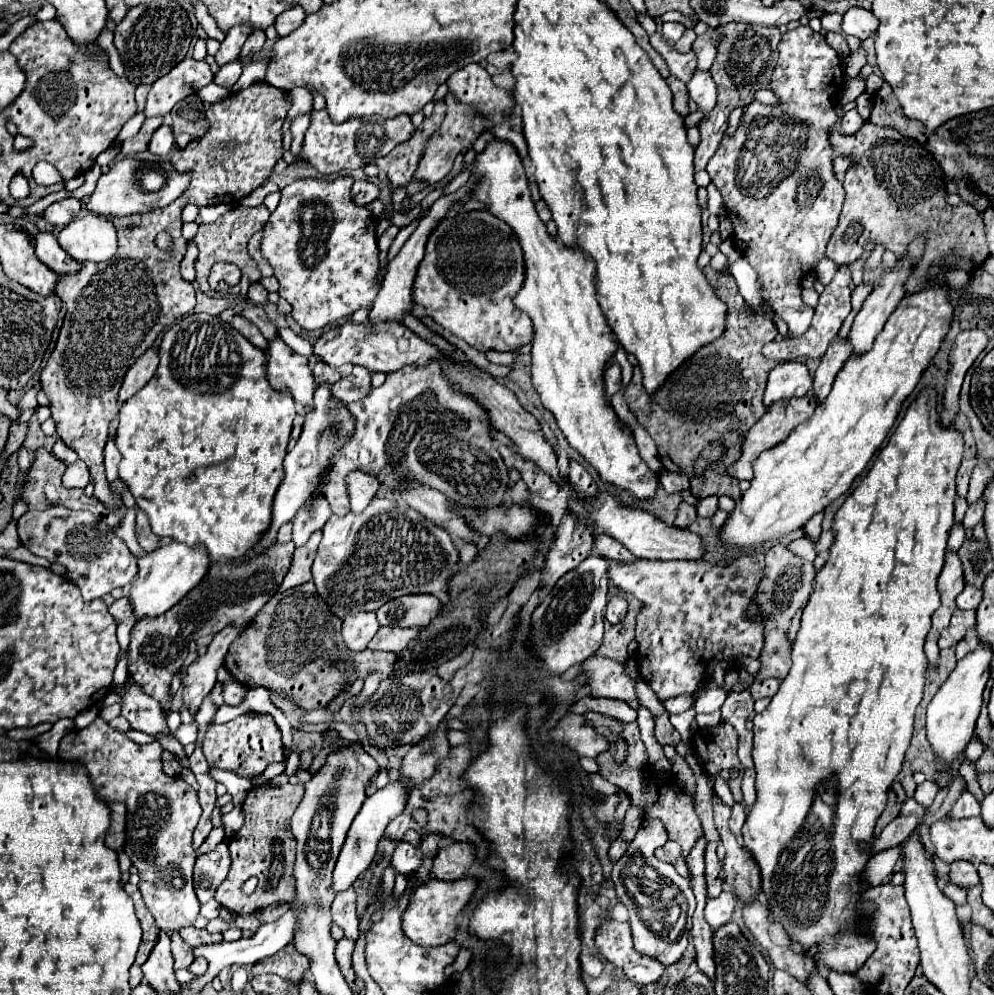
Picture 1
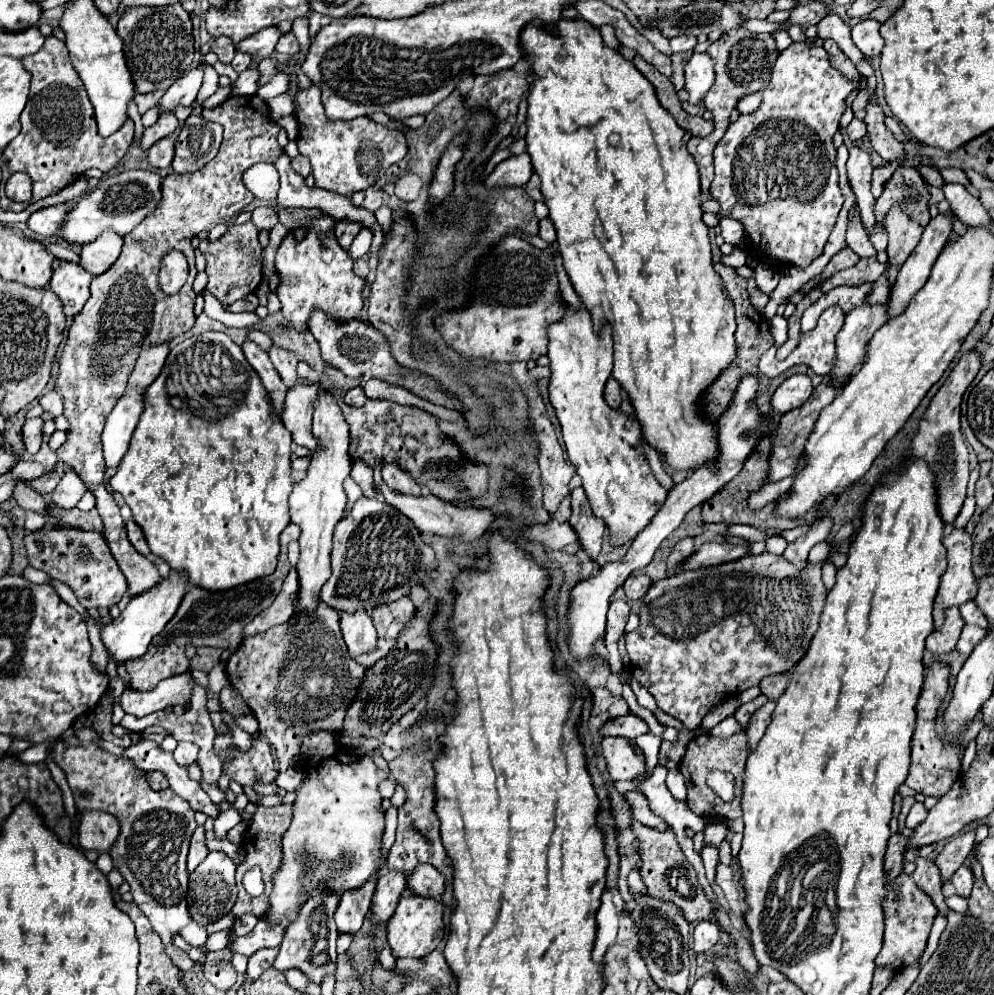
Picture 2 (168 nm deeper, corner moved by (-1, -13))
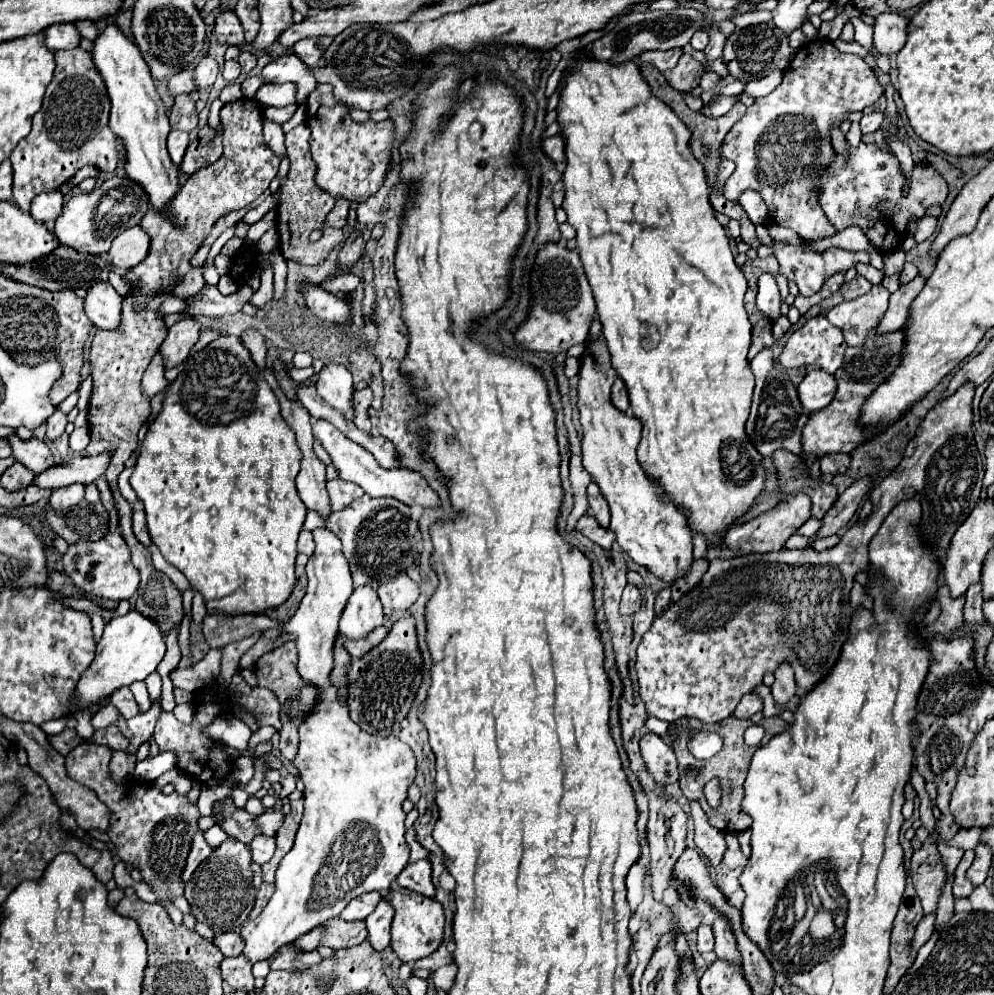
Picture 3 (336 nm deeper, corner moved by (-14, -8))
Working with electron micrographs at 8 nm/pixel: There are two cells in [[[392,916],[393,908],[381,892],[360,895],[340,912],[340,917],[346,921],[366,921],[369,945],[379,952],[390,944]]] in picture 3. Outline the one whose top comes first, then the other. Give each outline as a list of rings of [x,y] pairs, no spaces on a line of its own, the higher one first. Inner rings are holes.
[[[381,892],[360,895],[348,903],[345,909],[340,912],[340,917],[346,921],[365,920],[376,909],[377,904],[380,904],[381,899],[383,899]]]
[[[381,899],[376,909],[365,919],[367,926],[367,940],[375,951],[382,952],[389,946],[391,940],[391,923],[393,908],[387,900]]]

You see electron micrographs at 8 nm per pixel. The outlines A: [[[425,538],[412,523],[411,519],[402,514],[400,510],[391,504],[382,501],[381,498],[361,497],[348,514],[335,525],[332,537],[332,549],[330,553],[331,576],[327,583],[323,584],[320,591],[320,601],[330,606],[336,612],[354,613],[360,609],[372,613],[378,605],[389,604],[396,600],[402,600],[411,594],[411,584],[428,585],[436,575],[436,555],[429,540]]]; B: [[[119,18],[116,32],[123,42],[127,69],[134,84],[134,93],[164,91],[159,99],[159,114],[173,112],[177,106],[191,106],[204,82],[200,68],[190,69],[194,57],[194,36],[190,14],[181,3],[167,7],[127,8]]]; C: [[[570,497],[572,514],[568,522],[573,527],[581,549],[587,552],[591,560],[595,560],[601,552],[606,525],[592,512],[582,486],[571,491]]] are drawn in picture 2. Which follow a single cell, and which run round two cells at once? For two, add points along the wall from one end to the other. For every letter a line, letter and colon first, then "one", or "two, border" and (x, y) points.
A: one
B: two, border (189, 69), (176, 79), (164, 91)
C: one

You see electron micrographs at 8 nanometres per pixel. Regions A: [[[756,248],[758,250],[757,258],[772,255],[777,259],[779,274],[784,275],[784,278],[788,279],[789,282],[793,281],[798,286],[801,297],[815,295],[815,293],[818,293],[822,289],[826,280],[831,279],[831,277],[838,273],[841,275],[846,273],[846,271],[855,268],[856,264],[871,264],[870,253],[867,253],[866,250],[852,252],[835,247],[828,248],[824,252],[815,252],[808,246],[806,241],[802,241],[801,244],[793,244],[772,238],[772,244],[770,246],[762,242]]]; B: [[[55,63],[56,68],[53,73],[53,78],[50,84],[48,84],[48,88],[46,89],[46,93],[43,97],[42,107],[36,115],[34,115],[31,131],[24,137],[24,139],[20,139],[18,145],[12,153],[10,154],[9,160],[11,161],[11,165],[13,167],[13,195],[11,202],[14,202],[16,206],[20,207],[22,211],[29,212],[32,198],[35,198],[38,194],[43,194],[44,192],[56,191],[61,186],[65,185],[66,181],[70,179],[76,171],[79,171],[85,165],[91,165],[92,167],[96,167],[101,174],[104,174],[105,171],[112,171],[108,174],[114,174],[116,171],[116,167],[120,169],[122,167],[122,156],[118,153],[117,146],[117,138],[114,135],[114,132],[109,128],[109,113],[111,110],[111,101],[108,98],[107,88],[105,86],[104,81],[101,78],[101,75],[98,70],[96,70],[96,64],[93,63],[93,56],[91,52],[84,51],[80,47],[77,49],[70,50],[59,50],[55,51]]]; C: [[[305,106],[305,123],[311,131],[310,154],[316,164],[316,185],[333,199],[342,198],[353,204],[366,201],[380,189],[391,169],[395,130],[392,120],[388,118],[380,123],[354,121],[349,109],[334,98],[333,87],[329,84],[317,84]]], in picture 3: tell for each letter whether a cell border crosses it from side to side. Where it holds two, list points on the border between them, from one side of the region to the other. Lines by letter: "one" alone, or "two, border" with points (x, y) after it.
A: one
B: one
C: one

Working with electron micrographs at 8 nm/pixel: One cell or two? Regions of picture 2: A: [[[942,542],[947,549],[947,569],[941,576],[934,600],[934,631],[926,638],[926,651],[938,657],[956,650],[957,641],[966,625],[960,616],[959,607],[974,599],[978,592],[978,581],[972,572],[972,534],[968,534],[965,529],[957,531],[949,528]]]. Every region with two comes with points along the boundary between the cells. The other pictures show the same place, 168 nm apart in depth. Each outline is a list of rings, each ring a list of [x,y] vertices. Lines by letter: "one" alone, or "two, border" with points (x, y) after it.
A: two, border (958, 607), (951, 606), (944, 613), (943, 623), (934, 631)

